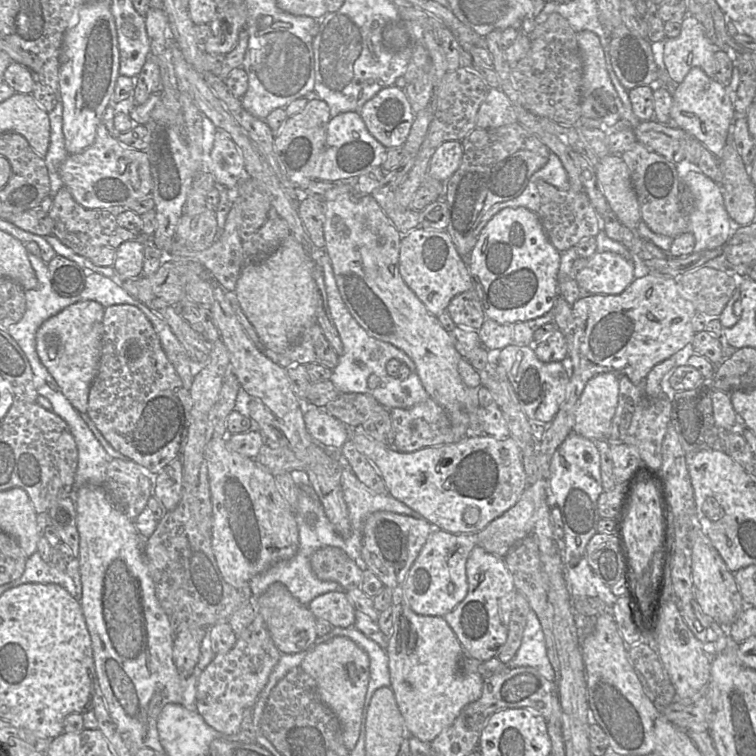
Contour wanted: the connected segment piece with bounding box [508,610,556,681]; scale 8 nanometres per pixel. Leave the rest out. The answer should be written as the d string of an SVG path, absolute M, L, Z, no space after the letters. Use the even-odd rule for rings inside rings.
M533 610L527 615L521 646L516 656L508 663L509 668L530 666L552 681L556 674L547 655L545 636L540 621Z

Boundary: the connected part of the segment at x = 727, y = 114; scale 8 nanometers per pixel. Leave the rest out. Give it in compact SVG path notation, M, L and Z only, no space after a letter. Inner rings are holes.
M692 68L684 80L677 84L670 110L672 124L701 142L720 160L736 114L726 86L708 77L699 68Z

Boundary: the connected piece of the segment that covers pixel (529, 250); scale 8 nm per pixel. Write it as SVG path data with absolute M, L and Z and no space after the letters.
M524 207L504 208L480 232L468 257L468 270L482 303L485 317L500 324L515 324L539 318L555 305L561 253L550 243L535 212Z

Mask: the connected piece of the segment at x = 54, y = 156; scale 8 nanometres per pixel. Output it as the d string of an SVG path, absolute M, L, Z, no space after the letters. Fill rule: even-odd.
M57 100L56 106L48 114L50 122L50 143L44 160L50 178L50 196L53 197L64 186L59 174L59 167L68 156L63 135L63 106L61 100Z

